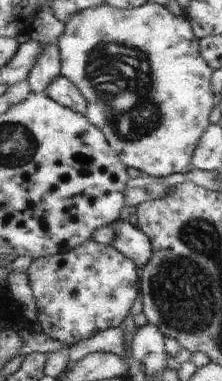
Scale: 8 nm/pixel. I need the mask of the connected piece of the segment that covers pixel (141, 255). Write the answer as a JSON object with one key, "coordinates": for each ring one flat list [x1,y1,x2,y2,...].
{"coordinates":[[117,220,113,227,116,231,116,238,112,244,139,267,145,265,145,262,152,256,147,236,128,221]]}

